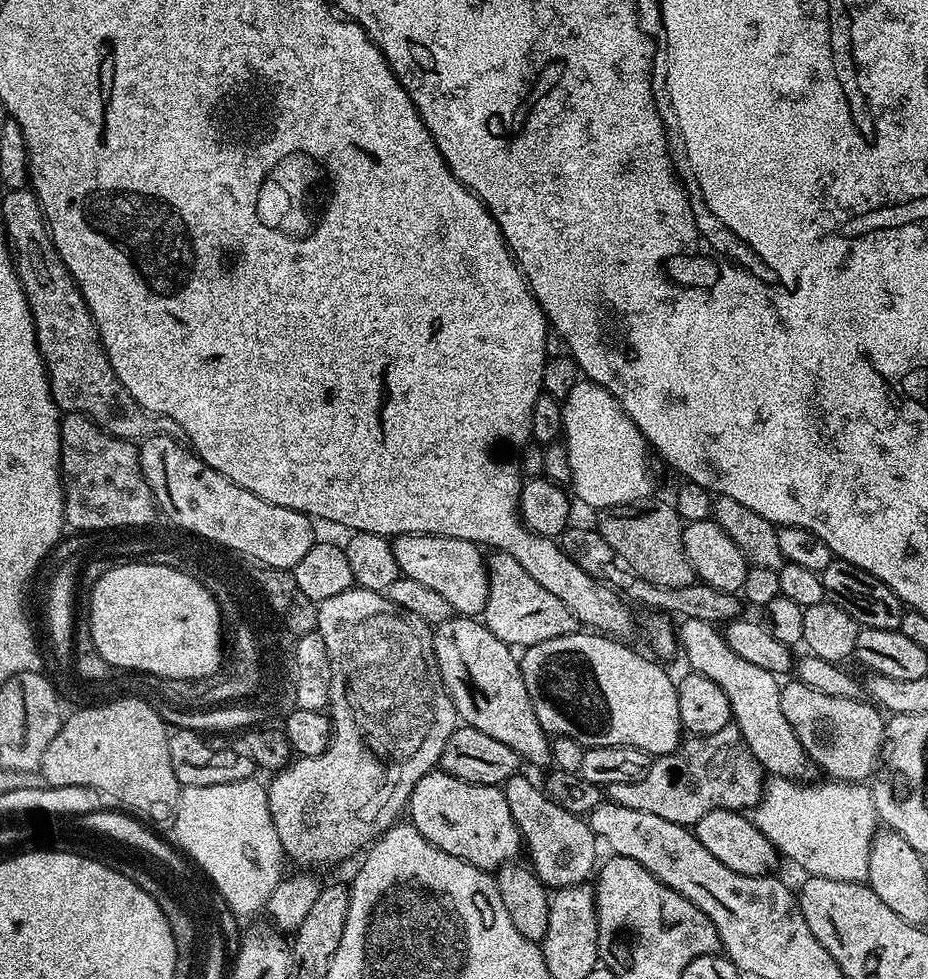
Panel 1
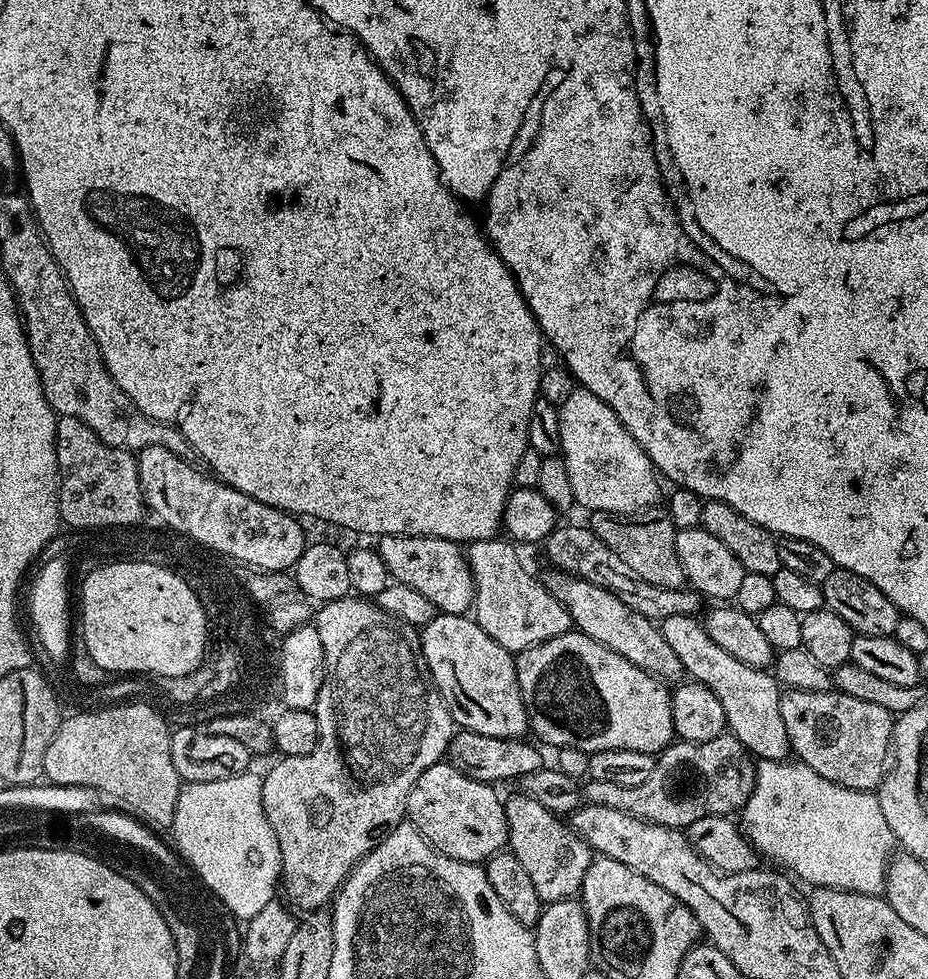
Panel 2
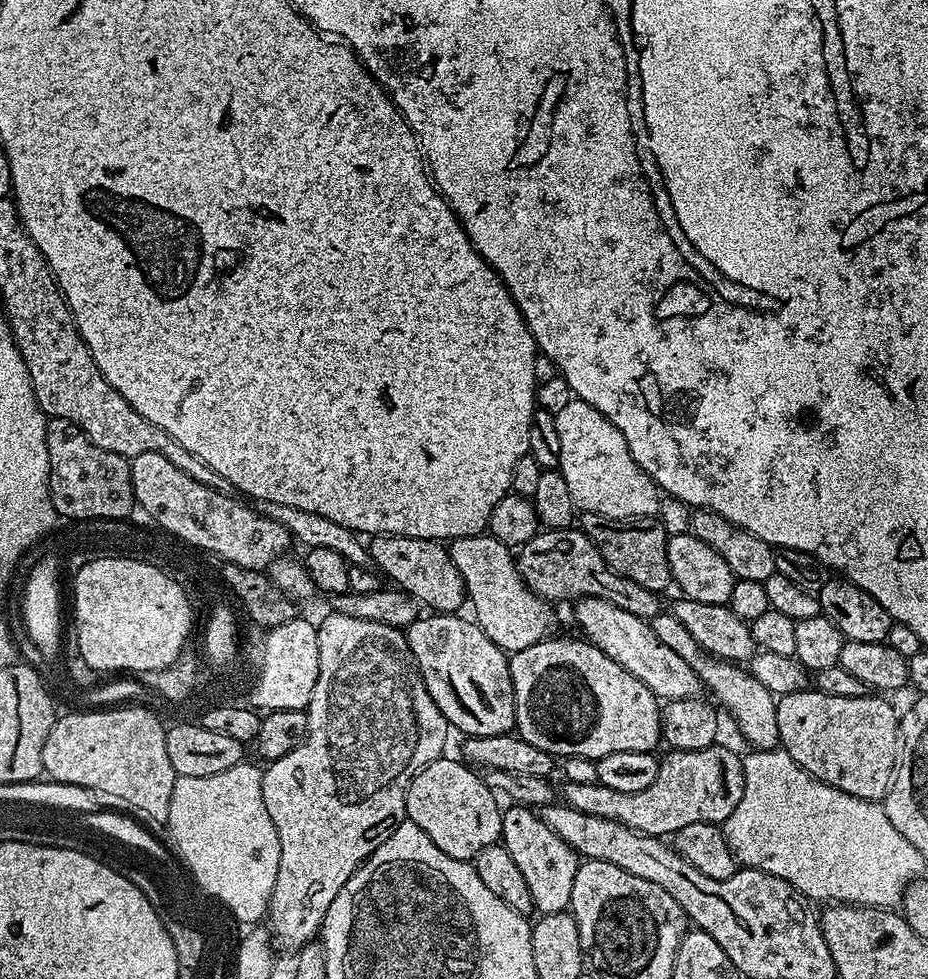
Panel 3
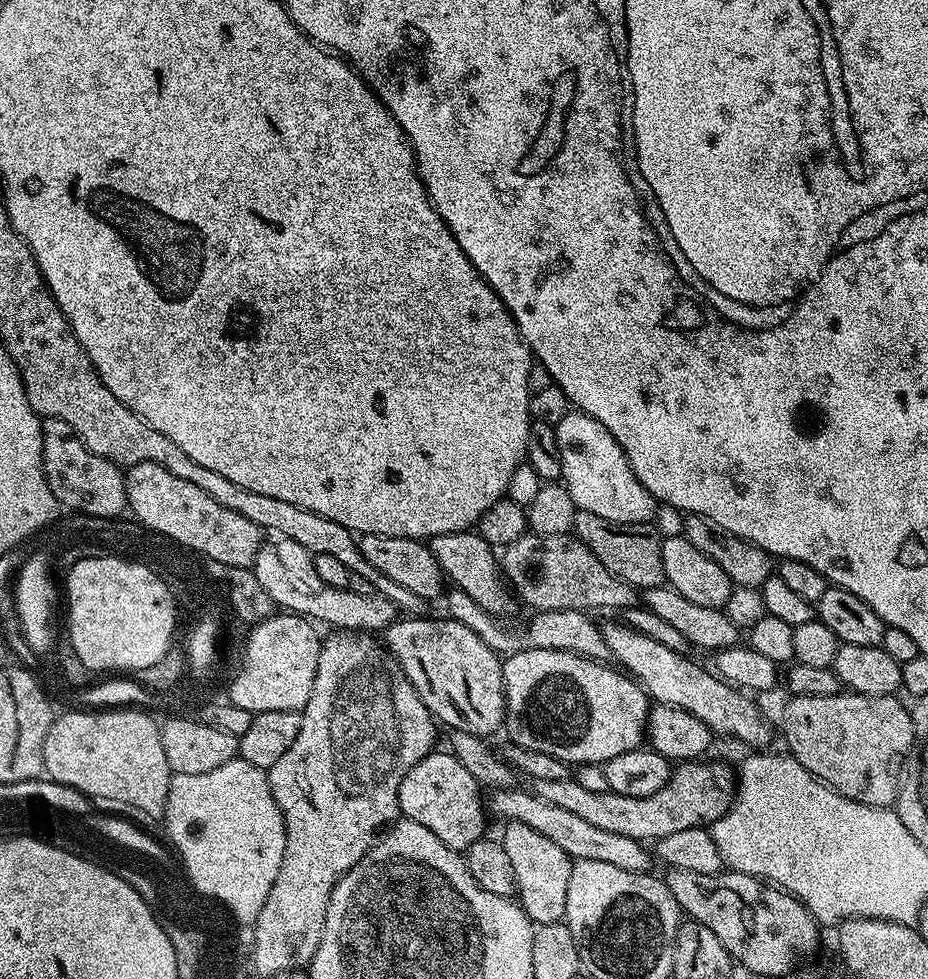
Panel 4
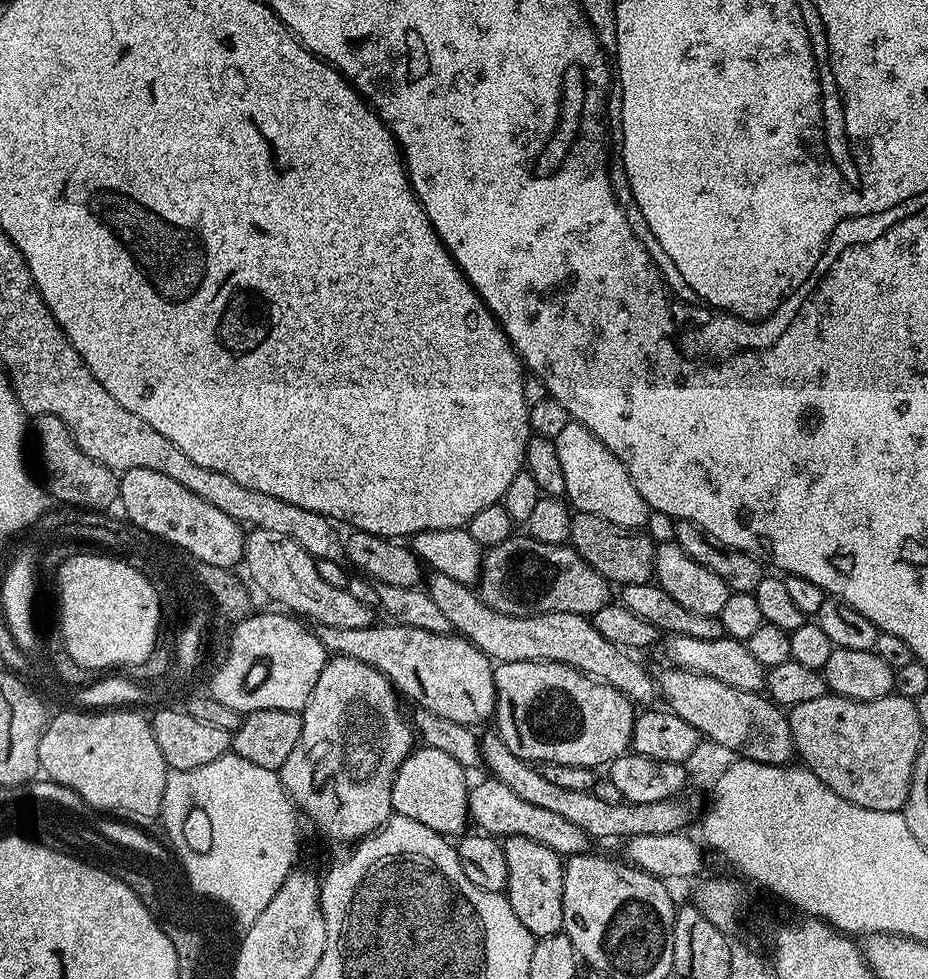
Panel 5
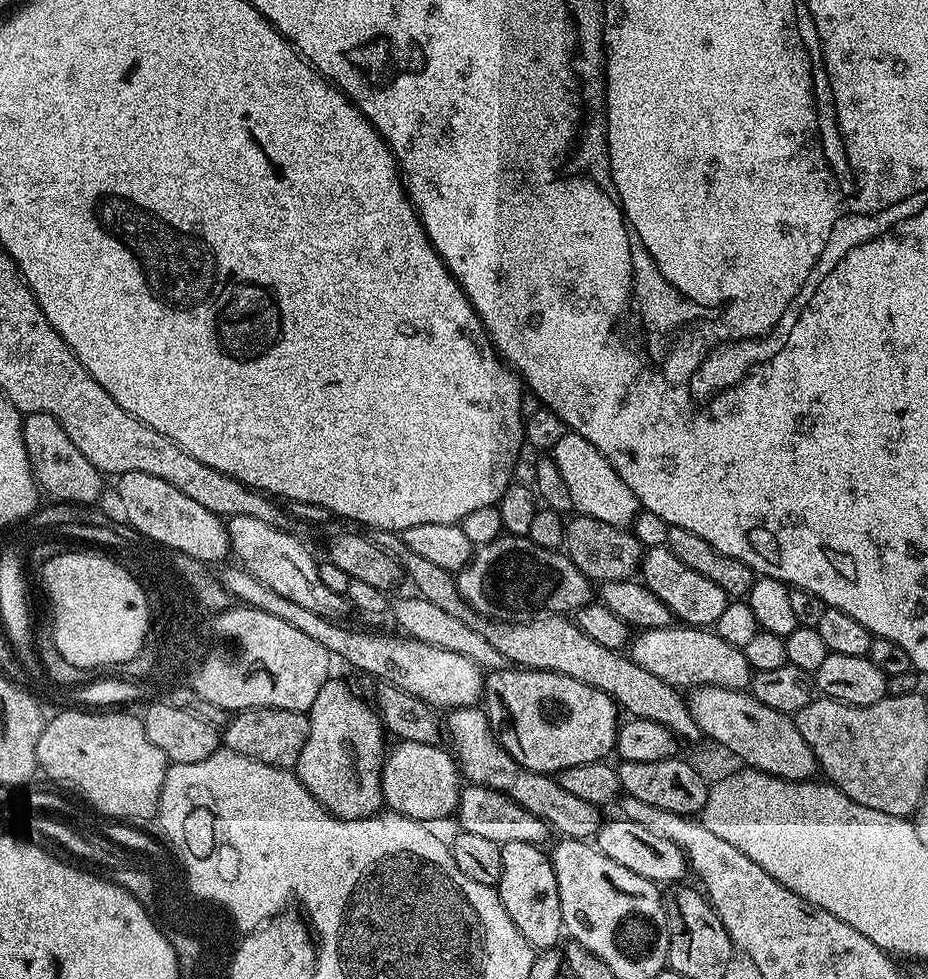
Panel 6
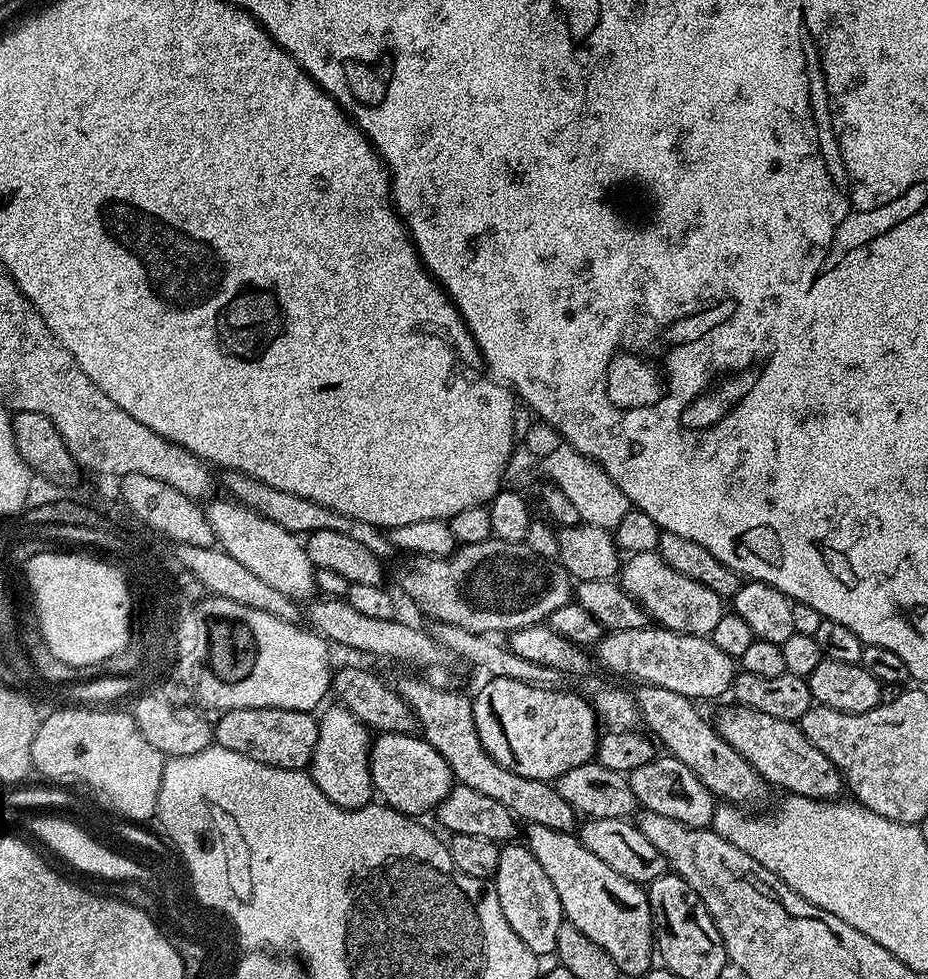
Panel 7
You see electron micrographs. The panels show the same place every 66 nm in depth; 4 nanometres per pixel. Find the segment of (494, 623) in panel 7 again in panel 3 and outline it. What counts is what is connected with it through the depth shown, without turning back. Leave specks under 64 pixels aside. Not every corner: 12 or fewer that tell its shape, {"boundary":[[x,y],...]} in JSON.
{"boundary":[[579,527],[541,530],[515,558],[546,601],[606,598],[649,622],[661,593],[608,567]]}

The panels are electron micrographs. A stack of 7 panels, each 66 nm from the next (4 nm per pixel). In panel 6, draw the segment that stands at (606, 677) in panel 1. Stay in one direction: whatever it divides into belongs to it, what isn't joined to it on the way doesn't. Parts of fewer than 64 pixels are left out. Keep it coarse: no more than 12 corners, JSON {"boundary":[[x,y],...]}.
{"boundary":[[489,671],[482,707],[526,770],[595,764],[616,701],[566,674]]}

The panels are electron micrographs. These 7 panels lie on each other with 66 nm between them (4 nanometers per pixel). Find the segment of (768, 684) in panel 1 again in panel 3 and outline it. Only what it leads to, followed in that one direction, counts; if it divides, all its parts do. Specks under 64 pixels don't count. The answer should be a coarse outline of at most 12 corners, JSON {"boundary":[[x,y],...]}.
{"boundary":[[671,610],[650,623],[732,715],[748,746],[775,748],[773,696],[747,667],[708,655]]}

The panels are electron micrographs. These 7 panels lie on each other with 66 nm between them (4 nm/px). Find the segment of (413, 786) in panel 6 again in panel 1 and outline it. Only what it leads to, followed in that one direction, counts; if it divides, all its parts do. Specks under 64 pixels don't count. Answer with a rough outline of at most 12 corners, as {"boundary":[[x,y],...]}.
{"boundary":[[433,770],[406,812],[479,868],[521,855],[503,787]]}

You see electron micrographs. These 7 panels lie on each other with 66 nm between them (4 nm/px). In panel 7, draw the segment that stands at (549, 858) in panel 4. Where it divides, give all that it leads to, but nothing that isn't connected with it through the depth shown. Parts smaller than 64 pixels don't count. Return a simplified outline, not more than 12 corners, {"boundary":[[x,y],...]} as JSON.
{"boundary":[[527,843],[500,849],[494,877],[510,930],[551,957],[562,898]]}

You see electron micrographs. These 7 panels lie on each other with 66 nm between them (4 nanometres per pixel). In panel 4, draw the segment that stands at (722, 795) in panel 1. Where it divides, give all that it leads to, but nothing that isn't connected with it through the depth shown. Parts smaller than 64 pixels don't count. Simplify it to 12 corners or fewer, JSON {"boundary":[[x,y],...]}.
{"boundary":[[708,759],[677,763],[646,798],[537,780],[536,795],[601,830],[655,842],[710,826],[737,777]]}

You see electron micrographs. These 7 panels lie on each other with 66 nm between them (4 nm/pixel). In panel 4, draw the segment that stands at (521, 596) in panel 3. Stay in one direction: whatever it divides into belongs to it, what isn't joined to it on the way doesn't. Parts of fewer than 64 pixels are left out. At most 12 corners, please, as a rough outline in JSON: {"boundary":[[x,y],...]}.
{"boundary":[[465,530],[433,536],[438,566],[490,615],[514,596],[497,553]]}

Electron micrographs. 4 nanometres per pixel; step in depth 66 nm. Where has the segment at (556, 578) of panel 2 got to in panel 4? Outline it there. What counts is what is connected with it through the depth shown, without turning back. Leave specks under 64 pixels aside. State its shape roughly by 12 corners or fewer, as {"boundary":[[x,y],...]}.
{"boundary":[[623,622],[609,655],[655,703],[764,750],[763,710],[715,671]]}

